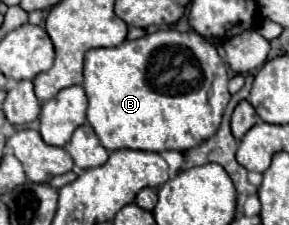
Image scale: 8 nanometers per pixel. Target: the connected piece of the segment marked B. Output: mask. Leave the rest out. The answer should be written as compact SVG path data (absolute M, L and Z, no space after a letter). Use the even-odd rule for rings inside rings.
M156 31L118 47L98 47L84 55L84 83L88 97L88 121L108 151L186 151L212 137L222 121L230 101L228 73L216 47L196 31Z

